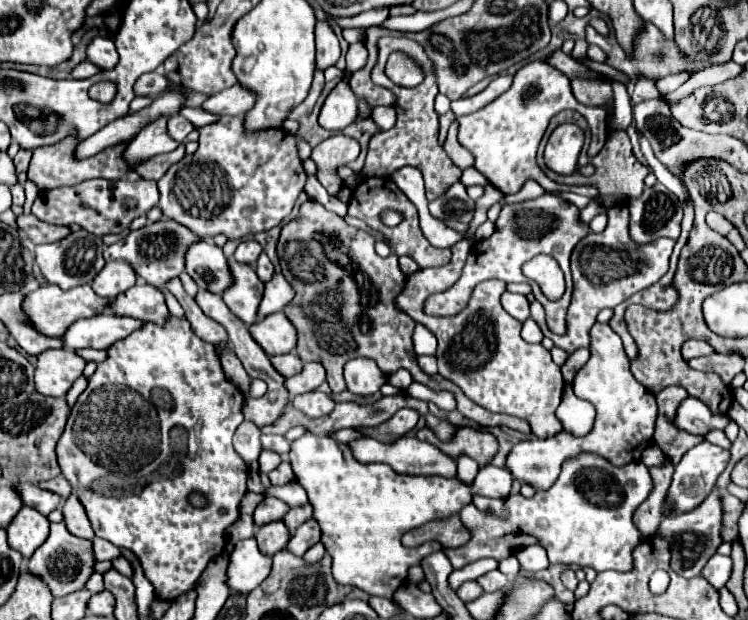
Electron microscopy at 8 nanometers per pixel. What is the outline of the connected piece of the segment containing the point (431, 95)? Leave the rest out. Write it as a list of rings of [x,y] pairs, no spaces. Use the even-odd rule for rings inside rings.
[[[387,35],[387,37],[379,39],[377,47],[379,47],[379,57],[377,57],[377,63],[371,71],[371,79],[373,79],[373,83],[389,89],[397,97],[397,101],[393,105],[395,111],[397,111],[397,123],[395,123],[393,129],[383,131],[383,133],[375,133],[369,139],[369,151],[367,151],[367,159],[365,159],[361,175],[363,177],[389,177],[393,171],[397,171],[405,165],[411,165],[411,167],[417,167],[423,173],[427,199],[437,199],[453,183],[459,181],[461,169],[447,157],[447,153],[443,151],[443,147],[437,141],[437,137],[439,137],[439,115],[433,109],[435,95],[437,95],[437,85],[435,85],[435,79],[433,79],[433,67],[429,63],[425,51],[421,51],[421,47],[417,47],[417,43],[413,43],[413,39]],[[395,51],[407,55],[409,59],[413,59],[421,67],[421,71],[425,75],[421,85],[417,85],[413,89],[403,89],[403,87],[397,87],[395,83],[391,83],[387,79],[383,69],[385,69],[385,63],[387,63],[389,55],[395,53]]]

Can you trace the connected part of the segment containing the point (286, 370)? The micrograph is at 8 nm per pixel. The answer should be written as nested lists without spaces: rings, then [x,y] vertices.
[[[295,353],[275,355],[275,357],[269,357],[269,361],[273,363],[275,371],[277,371],[277,373],[281,373],[285,379],[287,379],[287,377],[297,375],[297,373],[301,371],[301,367],[303,367],[303,363],[297,359],[297,355],[295,355]]]

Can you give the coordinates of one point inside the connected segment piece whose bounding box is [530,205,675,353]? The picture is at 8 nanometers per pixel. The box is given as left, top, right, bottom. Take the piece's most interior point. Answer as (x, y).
(607, 268)

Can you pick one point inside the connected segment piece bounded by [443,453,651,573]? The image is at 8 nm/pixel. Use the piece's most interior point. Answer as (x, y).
(585, 519)

